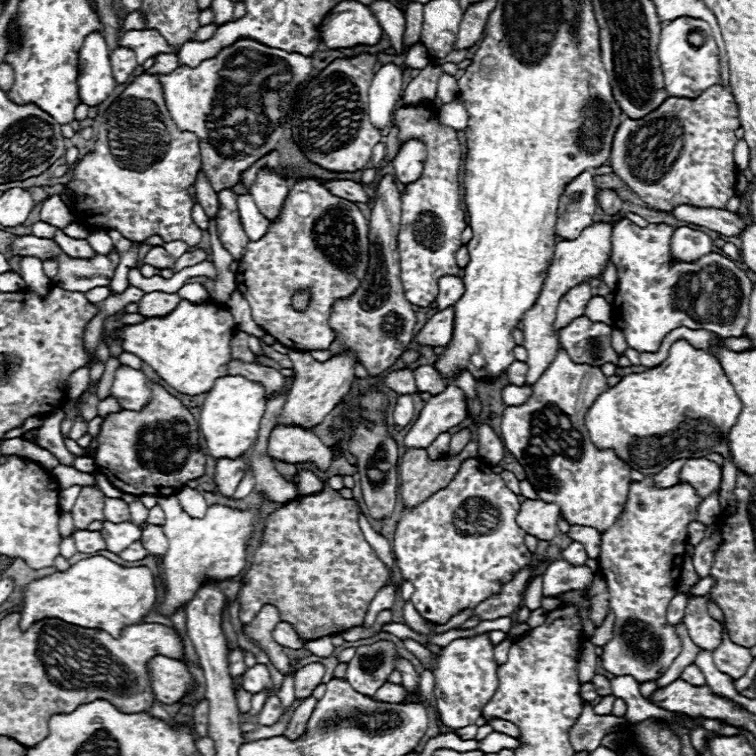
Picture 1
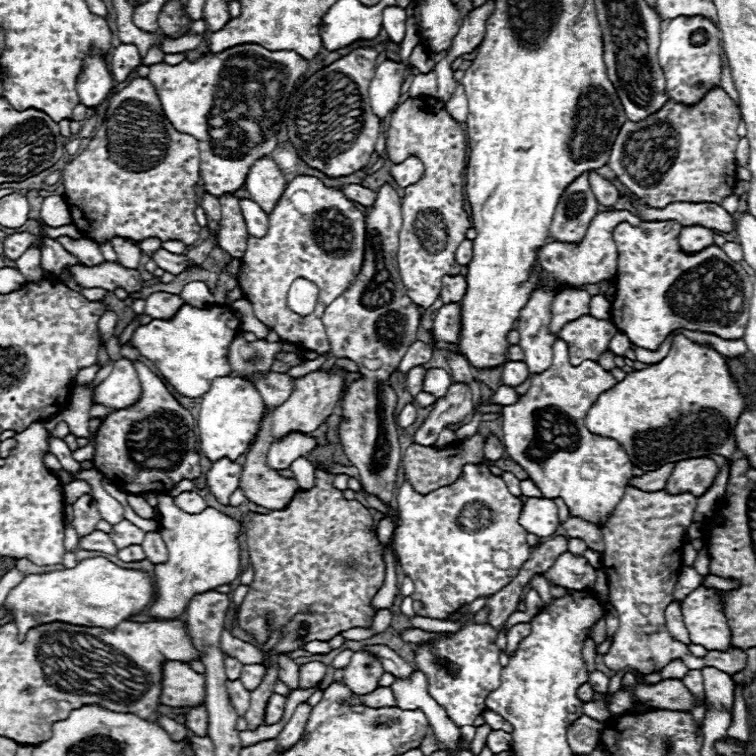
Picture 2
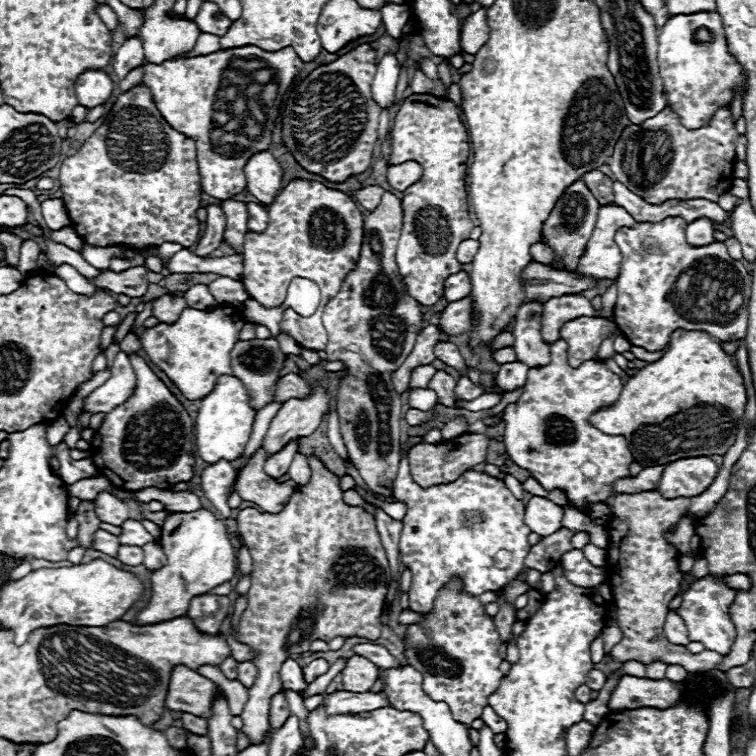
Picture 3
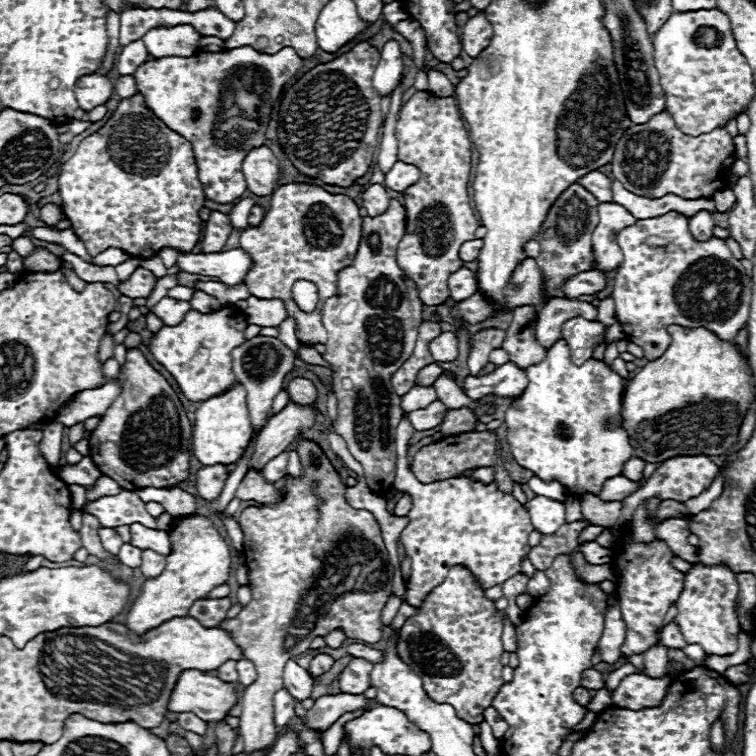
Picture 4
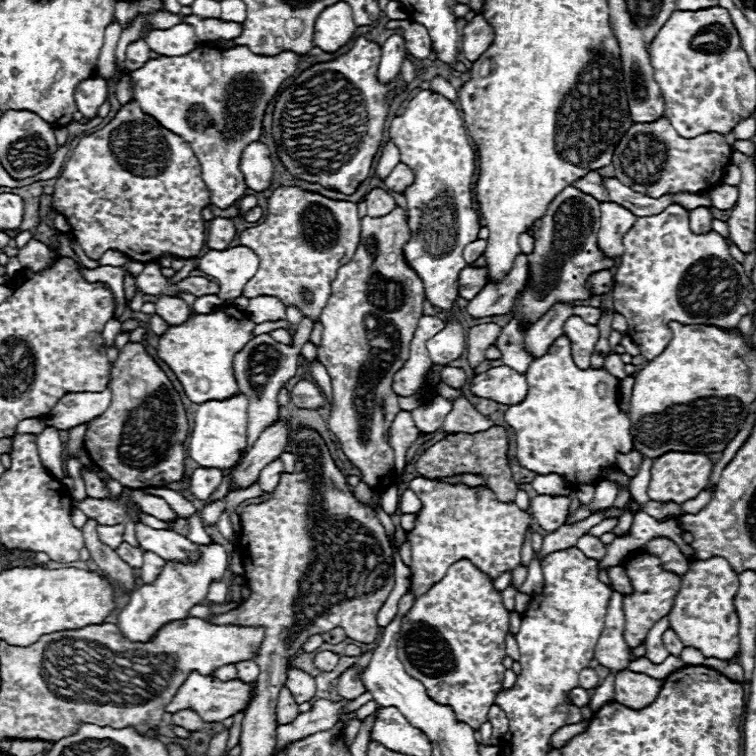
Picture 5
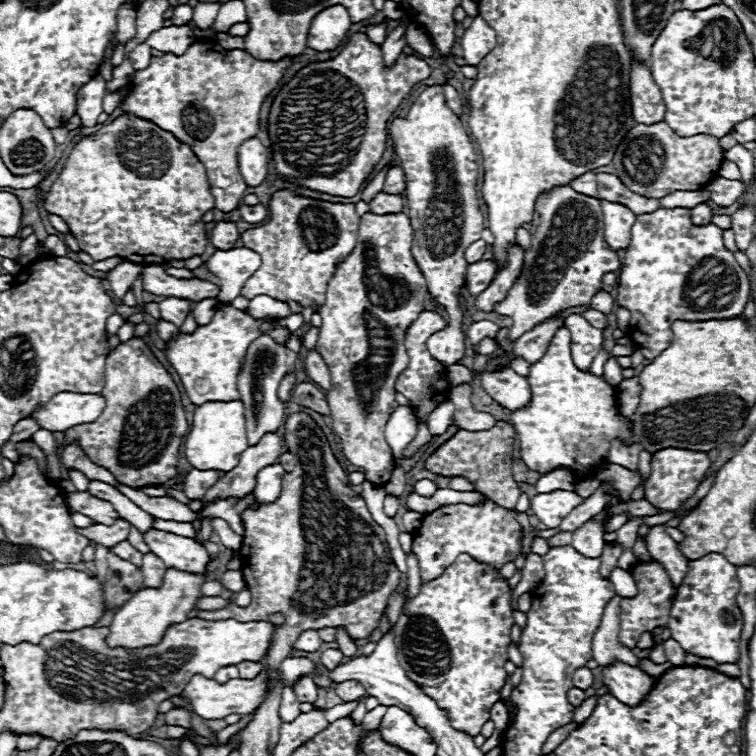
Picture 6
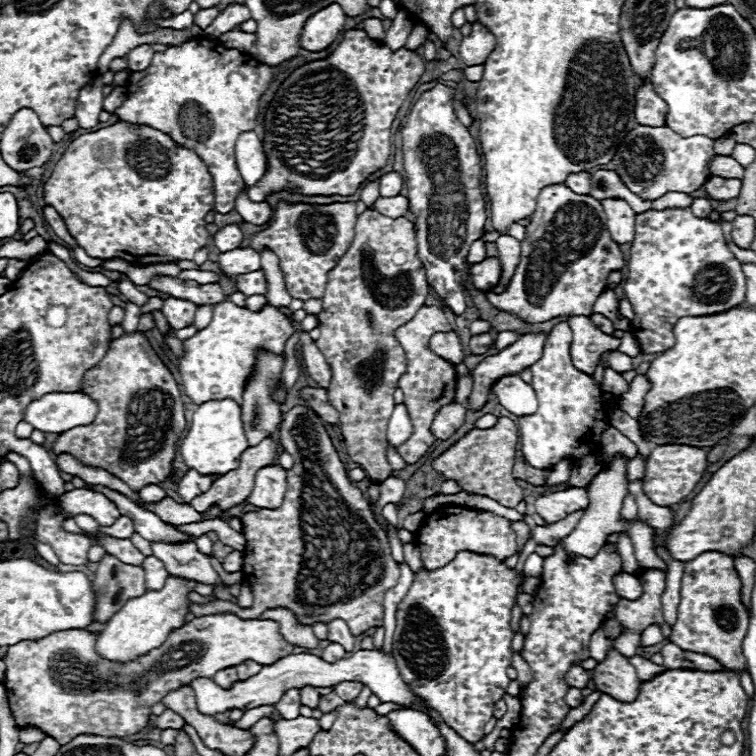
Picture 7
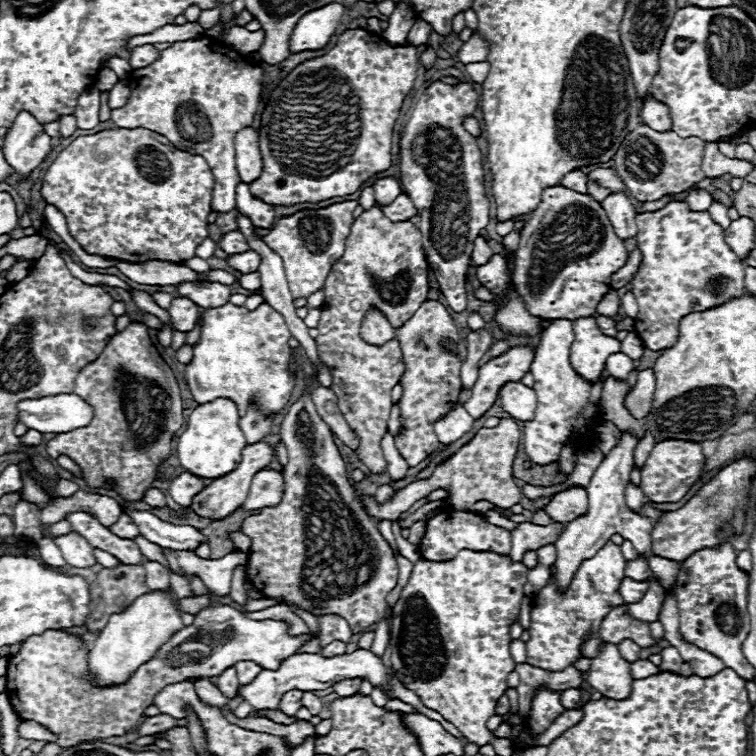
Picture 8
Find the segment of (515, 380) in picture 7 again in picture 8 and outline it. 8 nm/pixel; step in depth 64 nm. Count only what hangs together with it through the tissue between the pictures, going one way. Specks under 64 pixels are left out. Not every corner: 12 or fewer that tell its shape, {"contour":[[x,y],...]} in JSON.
{"contour":[[522,382],[498,392],[502,408],[516,420],[532,420],[536,394]]}

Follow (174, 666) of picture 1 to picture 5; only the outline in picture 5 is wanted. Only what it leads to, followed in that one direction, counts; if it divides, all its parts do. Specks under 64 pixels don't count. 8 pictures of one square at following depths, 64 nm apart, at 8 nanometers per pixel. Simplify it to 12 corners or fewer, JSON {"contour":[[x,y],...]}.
{"contour":[[190,672],[166,712],[222,722],[244,710],[254,684]]}

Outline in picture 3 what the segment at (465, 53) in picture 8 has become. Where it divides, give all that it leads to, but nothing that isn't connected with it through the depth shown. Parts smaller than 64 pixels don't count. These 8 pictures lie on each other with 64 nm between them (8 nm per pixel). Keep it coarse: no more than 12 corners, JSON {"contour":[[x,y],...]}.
{"contour":[[488,8],[460,28],[460,52],[476,54],[488,40]]}

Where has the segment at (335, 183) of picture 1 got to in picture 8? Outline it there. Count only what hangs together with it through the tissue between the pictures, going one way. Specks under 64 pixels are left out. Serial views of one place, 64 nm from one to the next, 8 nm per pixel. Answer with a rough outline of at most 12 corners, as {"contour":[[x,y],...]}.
{"contour":[[406,194],[378,208],[394,222],[410,220],[416,208]]}

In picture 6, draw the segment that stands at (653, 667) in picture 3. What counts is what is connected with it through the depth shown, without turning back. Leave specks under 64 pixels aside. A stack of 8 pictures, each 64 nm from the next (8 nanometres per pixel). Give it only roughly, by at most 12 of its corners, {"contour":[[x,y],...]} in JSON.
{"contour":[[664,628],[652,630],[654,646],[650,660],[656,664],[666,662],[662,648]]}

